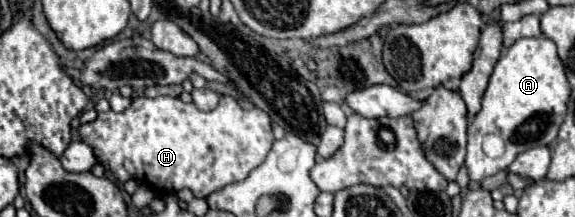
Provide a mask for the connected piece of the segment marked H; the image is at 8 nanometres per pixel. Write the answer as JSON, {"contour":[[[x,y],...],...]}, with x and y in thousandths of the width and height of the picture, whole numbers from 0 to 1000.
{"contour":[[[277,442],[277,452],[231,452],[228,488],[200,525],[197,507],[179,516],[165,544],[165,562],[137,581],[141,645],[162,682],[172,747],[186,747],[193,793],[210,829],[235,820],[249,848],[259,848],[270,876],[308,885],[315,866],[329,866],[339,912],[360,912],[367,885],[430,820],[430,802],[447,774],[475,664],[471,608],[471,544],[464,516],[440,498],[423,507],[409,452],[388,442],[381,488],[363,516],[350,516],[336,470],[322,479],[311,452]]]}

